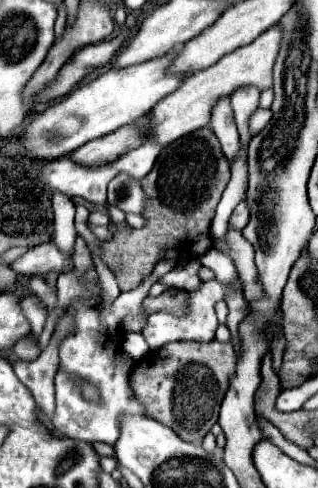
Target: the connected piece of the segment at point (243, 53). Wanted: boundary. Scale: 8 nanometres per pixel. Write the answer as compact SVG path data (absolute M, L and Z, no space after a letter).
M275 24L269 30L265 30L255 42L251 42L243 48L237 48L231 54L223 56L217 64L191 74L179 90L175 90L167 98L163 98L151 110L149 140L169 144L171 140L177 140L185 134L207 128L211 122L213 106L219 100L229 98L239 88L245 88L245 86L255 86L259 90L271 88L273 86L273 64L275 64L275 58L279 54L281 40L283 40L283 28L279 24Z

